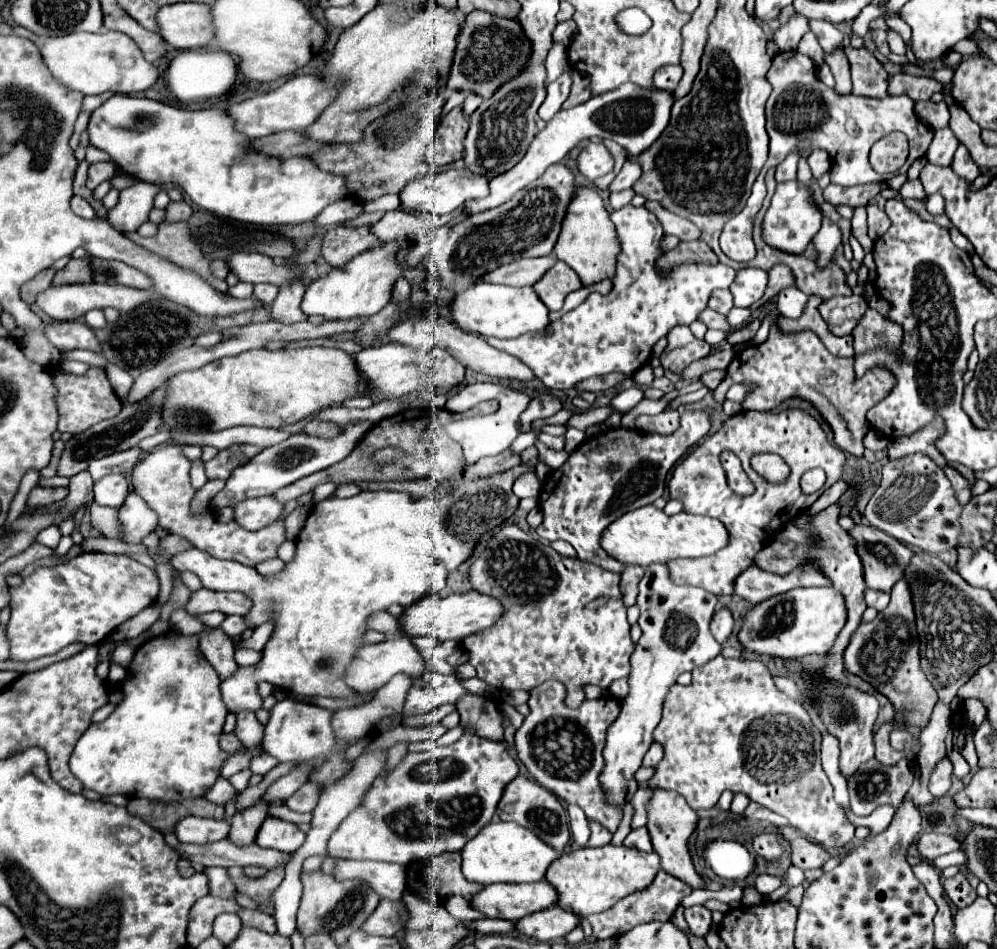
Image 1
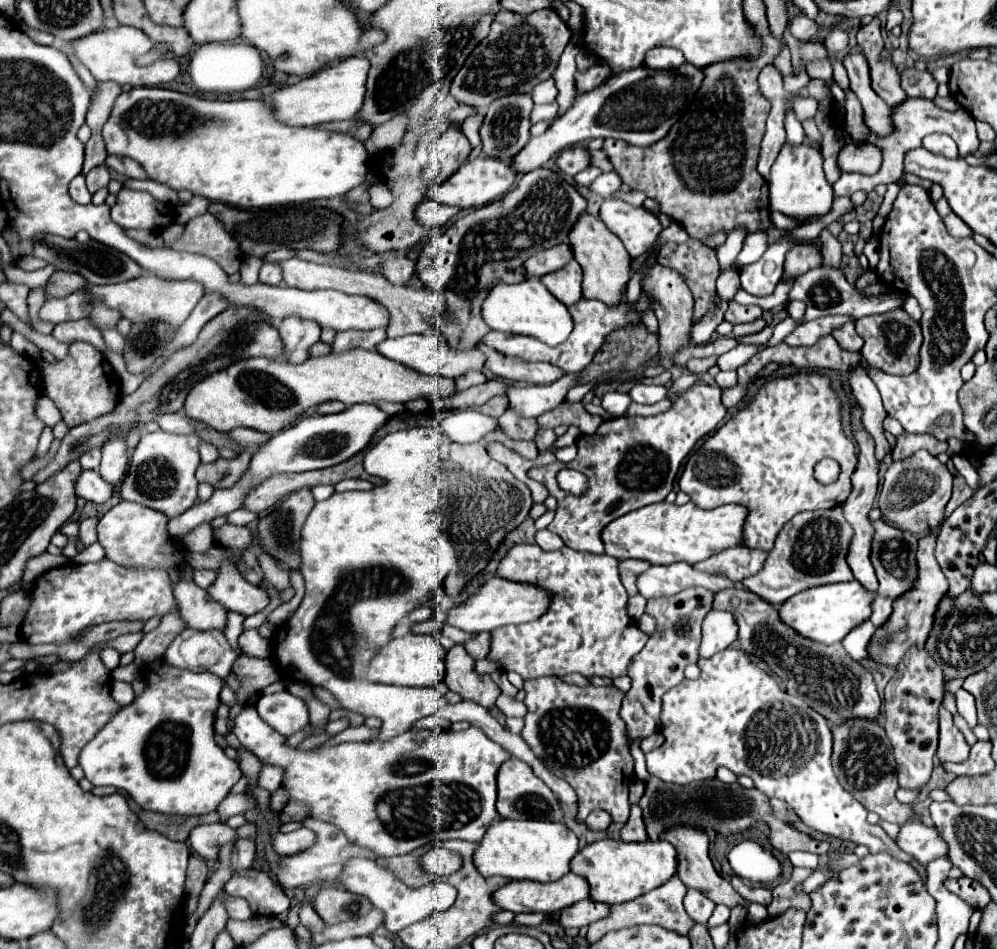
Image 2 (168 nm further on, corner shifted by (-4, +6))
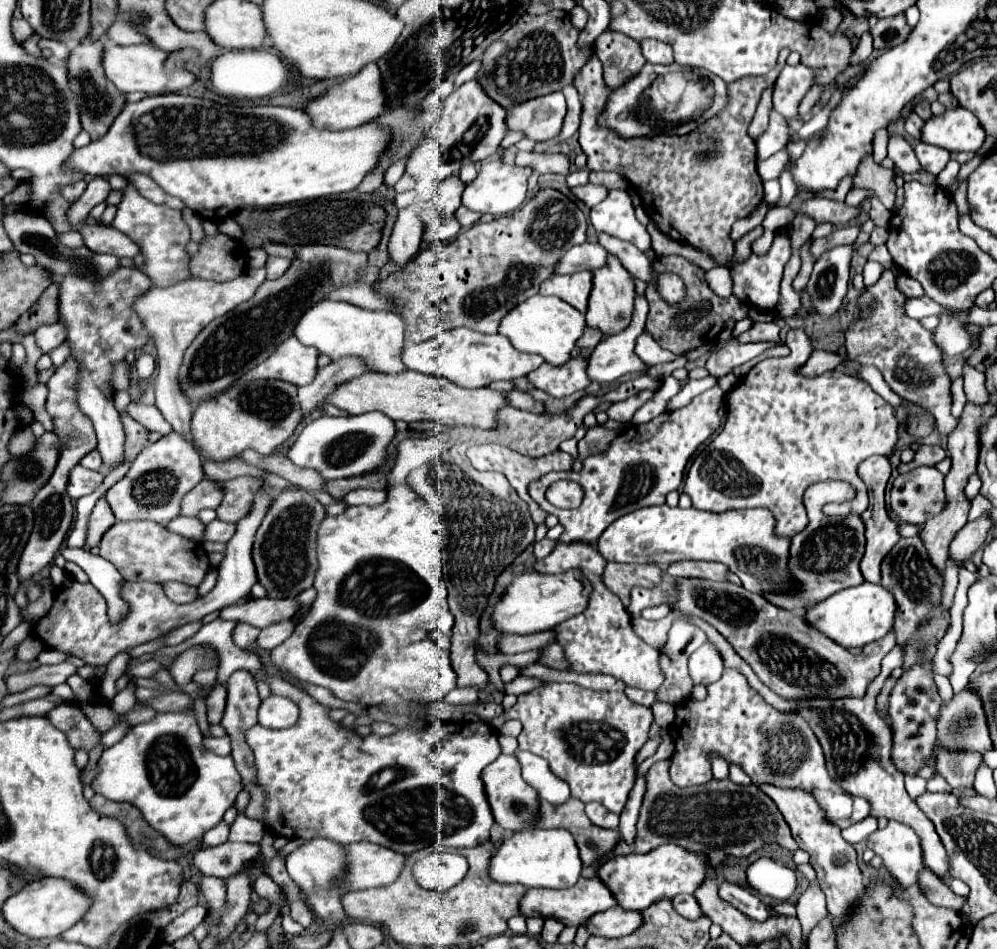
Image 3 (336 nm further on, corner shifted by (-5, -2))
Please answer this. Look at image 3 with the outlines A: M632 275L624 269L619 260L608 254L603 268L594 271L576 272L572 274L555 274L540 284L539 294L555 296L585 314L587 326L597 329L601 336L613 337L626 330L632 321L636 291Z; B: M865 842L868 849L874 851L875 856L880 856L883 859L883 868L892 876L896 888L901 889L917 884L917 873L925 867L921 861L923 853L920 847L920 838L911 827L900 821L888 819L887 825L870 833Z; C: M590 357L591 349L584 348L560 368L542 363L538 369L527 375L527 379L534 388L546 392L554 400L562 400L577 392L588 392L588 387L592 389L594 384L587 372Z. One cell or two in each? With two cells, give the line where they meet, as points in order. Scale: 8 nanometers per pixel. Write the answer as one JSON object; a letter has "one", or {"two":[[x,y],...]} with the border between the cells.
{"A":{"two":[[593,271],[592,287],[589,292],[585,313]]},"B":"one","C":"one"}

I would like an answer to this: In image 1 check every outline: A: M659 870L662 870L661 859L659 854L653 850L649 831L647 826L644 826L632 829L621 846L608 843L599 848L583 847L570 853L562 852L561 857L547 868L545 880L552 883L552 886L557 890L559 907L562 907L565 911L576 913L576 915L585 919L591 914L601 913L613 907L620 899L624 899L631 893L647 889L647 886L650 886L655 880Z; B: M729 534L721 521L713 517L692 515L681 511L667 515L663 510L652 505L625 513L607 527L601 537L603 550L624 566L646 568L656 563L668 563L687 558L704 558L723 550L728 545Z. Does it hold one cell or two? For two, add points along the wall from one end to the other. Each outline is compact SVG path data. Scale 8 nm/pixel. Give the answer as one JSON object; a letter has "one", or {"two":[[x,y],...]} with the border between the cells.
{"A":{"two":[[622,845],[647,852],[654,850]]},"B":"one"}

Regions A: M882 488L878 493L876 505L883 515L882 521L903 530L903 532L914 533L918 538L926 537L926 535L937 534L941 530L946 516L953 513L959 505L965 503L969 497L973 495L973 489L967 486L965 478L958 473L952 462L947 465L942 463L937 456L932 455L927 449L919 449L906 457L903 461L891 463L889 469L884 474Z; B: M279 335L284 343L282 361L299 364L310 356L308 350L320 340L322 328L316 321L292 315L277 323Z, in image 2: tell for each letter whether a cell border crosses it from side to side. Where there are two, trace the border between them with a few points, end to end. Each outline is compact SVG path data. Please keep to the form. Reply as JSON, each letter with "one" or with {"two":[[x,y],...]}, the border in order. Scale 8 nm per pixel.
{"A":{"two":[[947,465],[953,477],[951,495],[945,508],[947,514]]},"B":"one"}

